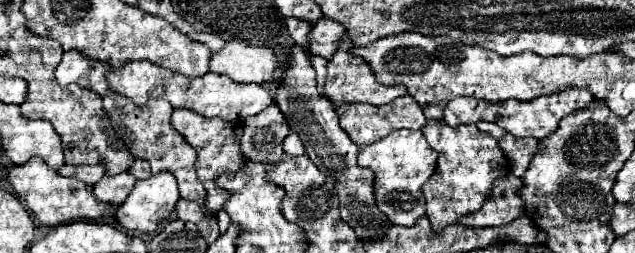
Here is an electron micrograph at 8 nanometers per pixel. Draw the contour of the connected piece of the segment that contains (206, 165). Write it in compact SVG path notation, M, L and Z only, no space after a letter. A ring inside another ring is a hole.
M179 108L173 112L171 124L197 150L195 170L197 170L197 176L199 176L199 180L203 182L203 186L207 190L205 208L209 212L219 212L223 208L223 204L229 200L229 190L219 188L217 186L217 178L223 172L239 170L241 164L243 164L243 154L241 154L241 126L235 124L235 122L225 122L221 118L205 118L201 114L191 112L191 110L179 110Z

